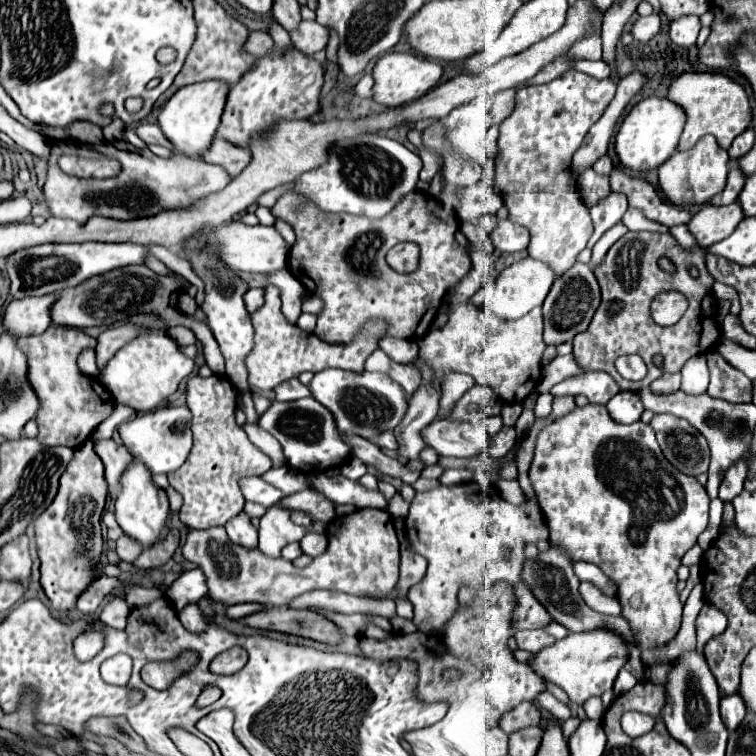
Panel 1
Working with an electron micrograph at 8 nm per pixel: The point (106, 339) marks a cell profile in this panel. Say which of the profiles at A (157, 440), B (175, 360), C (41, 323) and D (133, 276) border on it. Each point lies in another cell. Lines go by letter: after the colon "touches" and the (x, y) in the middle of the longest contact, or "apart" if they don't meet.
A: apart
B: touches (121, 347)
C: apart
D: touches (113, 325)

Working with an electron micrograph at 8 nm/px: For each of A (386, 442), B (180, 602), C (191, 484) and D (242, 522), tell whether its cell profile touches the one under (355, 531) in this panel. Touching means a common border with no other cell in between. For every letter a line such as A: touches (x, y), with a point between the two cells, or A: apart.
A: apart
B: touches (204, 580)
C: touches (206, 529)
D: touches (237, 543)

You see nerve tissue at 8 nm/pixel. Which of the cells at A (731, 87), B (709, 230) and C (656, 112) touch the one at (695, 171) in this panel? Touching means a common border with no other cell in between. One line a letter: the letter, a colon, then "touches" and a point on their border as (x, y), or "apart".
A: touches (700, 138)
B: touches (701, 205)
C: touches (666, 160)

